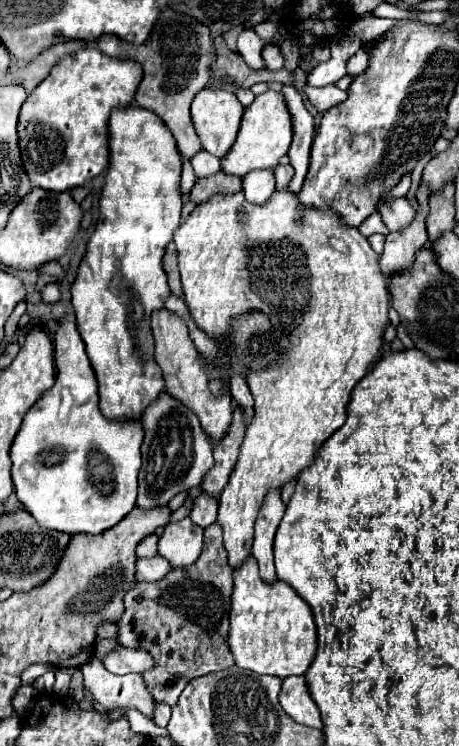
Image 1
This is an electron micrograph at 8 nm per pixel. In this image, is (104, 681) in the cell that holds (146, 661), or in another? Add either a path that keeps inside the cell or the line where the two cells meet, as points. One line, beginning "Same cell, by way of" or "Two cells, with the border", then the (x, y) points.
Two cells, with the border (102, 660), (102, 664), (104, 664), (104, 666), (110, 672), (112, 672), (112, 674), (124, 675), (129, 673), (136, 673), (142, 675)

